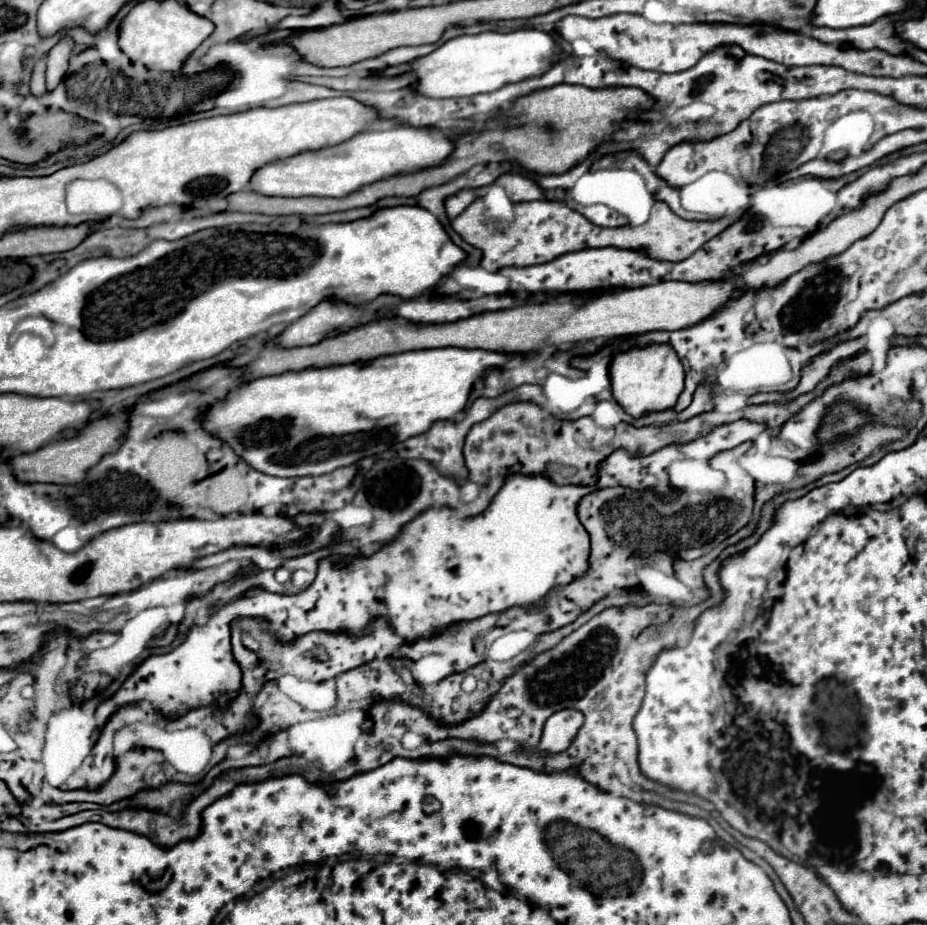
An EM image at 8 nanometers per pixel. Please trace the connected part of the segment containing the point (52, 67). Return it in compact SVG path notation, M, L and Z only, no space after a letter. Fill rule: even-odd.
M65 38L61 40L47 56L47 90L55 90L65 74L67 74L67 68L69 68L69 60L71 60L71 38Z

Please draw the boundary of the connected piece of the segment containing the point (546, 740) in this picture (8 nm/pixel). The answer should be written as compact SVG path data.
M561 710L551 716L543 728L541 744L539 744L539 756L559 754L565 752L573 738L577 736L579 728L583 726L583 714L577 710Z

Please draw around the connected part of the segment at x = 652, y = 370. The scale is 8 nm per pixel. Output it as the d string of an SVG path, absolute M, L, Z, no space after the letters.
M655 344L647 348L635 348L625 354L617 354L609 366L609 378L615 402L633 418L673 408L677 404L679 394L685 388L683 366L675 350L667 344Z

